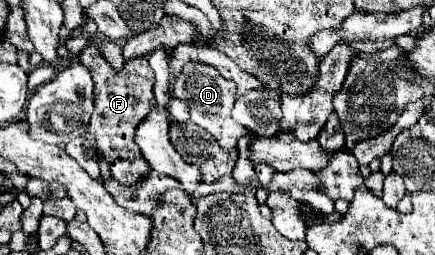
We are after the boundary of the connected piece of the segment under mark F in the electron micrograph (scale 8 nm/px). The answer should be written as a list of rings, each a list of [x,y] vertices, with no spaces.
[[[90,40],[80,50],[80,62],[90,68],[94,78],[94,112],[88,124],[88,140],[86,146],[96,146],[106,162],[110,164],[112,178],[120,184],[138,184],[144,180],[144,174],[150,172],[148,162],[142,158],[136,142],[134,142],[134,126],[150,112],[150,102],[154,102],[154,72],[144,56],[130,58],[122,68],[122,74],[114,74],[110,64],[102,58],[102,52],[96,48],[96,42]]]

